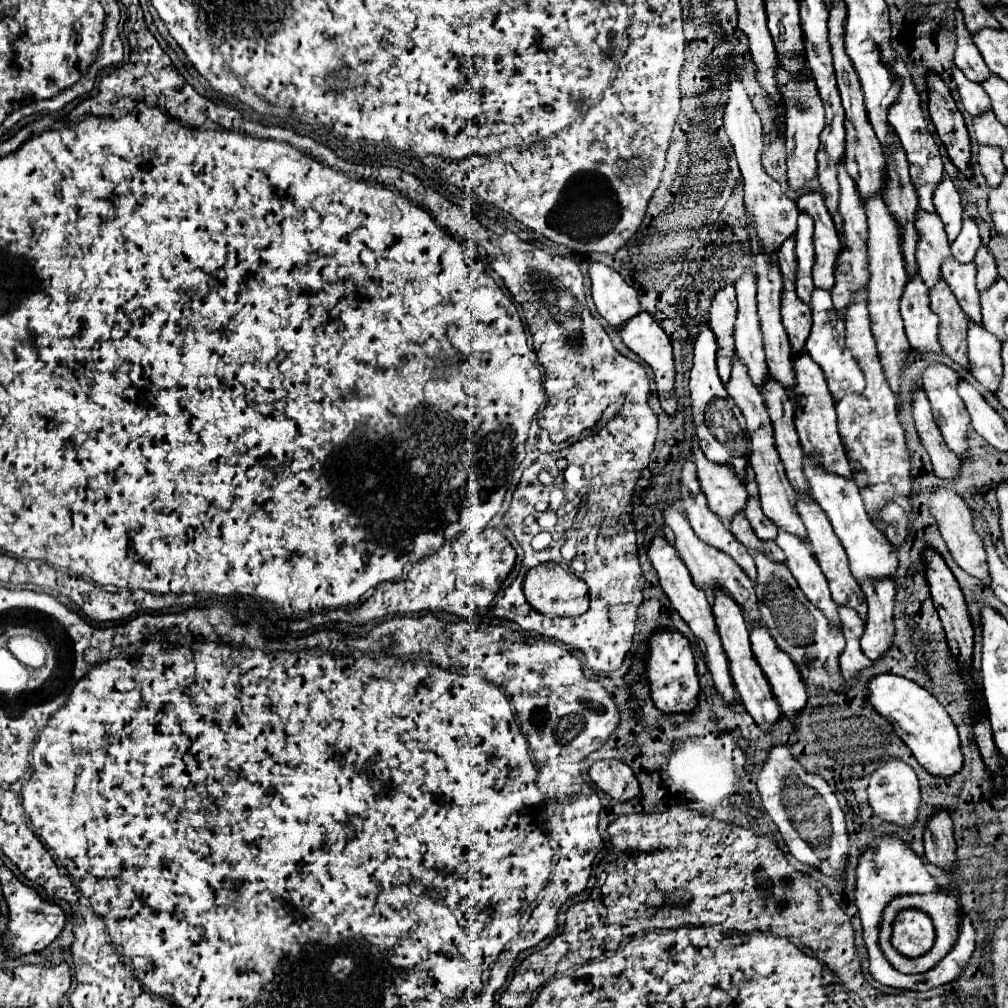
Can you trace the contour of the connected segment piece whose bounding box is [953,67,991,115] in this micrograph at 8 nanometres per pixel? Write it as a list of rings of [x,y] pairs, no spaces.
[[[953,67],[953,81],[957,83],[961,103],[969,115],[979,115],[979,113],[991,109],[991,101],[989,101],[987,93],[983,93],[983,87],[979,83],[973,83],[971,79],[967,79],[963,75],[963,71],[959,71],[957,67]]]

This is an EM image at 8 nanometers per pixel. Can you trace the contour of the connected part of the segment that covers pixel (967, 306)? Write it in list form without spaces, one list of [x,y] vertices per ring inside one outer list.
[[[953,257],[943,261],[941,275],[947,279],[953,295],[957,297],[961,309],[967,313],[967,317],[975,323],[981,323],[979,313],[979,291],[975,287],[975,265],[973,263],[959,263]]]

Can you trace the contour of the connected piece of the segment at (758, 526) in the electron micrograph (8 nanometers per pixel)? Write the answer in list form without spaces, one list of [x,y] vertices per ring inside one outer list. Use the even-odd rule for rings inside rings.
[[[747,475],[745,487],[749,491],[749,497],[747,497],[747,509],[743,509],[743,513],[749,519],[753,531],[757,533],[759,539],[775,539],[777,537],[777,525],[773,521],[767,521],[767,517],[759,509],[759,493],[757,493],[757,485],[755,485],[753,475]]]

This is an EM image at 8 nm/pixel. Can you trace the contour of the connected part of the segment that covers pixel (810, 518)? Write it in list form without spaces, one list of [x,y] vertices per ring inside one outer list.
[[[795,491],[795,497],[797,497],[797,513],[807,529],[807,541],[811,545],[811,551],[813,555],[817,557],[821,569],[823,569],[823,575],[827,577],[829,581],[829,589],[831,589],[831,595],[833,595],[833,601],[839,603],[839,605],[849,605],[853,607],[863,619],[867,615],[867,603],[865,603],[865,595],[859,587],[859,583],[855,581],[855,577],[851,577],[851,571],[849,571],[849,565],[847,565],[847,553],[841,545],[841,541],[835,537],[833,529],[831,529],[831,521],[827,521],[827,515],[823,513],[823,509],[819,509],[819,505],[815,505],[815,501],[811,501],[811,495],[807,493],[801,493],[801,491]]]

